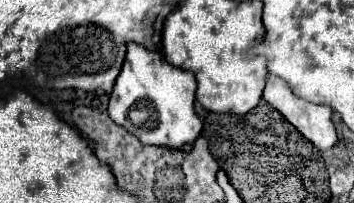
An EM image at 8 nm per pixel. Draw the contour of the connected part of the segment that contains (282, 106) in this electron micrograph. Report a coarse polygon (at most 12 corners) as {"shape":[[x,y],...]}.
{"shape":[[268,75],[264,99],[318,149],[338,141],[332,109]]}

